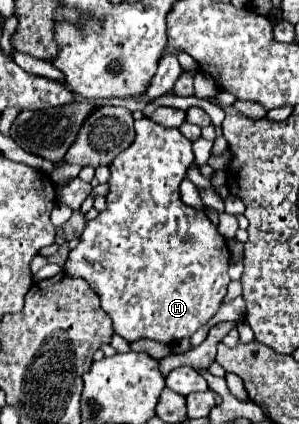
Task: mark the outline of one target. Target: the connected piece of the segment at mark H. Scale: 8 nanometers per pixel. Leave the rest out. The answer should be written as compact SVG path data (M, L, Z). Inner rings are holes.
M141 119L141 121L135 121L135 131L137 131L137 137L133 141L133 145L125 151L119 153L117 159L113 159L113 163L109 165L111 169L111 177L107 181L109 185L109 193L105 195L105 201L107 201L107 207L95 217L91 219L87 225L85 225L85 231L81 235L81 243L69 253L67 257L67 263L63 265L63 271L71 277L81 277L85 279L91 289L99 295L101 299L101 309L113 319L113 329L117 335L121 335L123 339L127 341L137 341L137 339L153 339L153 341L161 341L161 343L175 343L175 341L181 341L183 337L191 337L197 329L201 329L219 309L225 293L227 293L227 285L229 285L229 275L227 275L227 269L229 269L229 261L231 261L231 253L227 249L227 241L217 233L217 227L209 221L207 213L205 211L199 211L195 207L189 207L181 201L181 195L179 195L179 185L181 181L185 179L185 173L187 173L187 167L193 163L193 149L191 149L191 141L185 139L181 135L179 129L167 129L167 127L161 127L157 123L153 123L151 119Z

